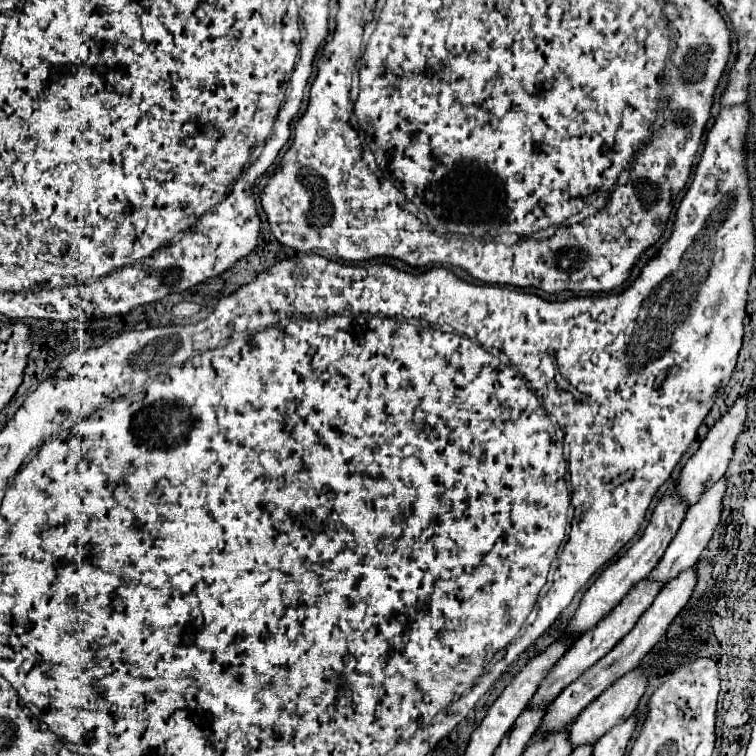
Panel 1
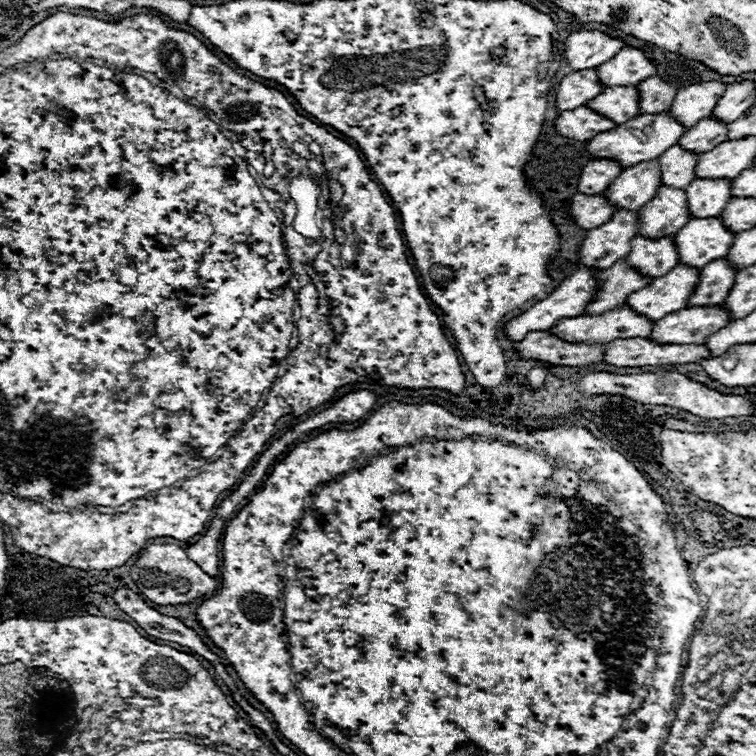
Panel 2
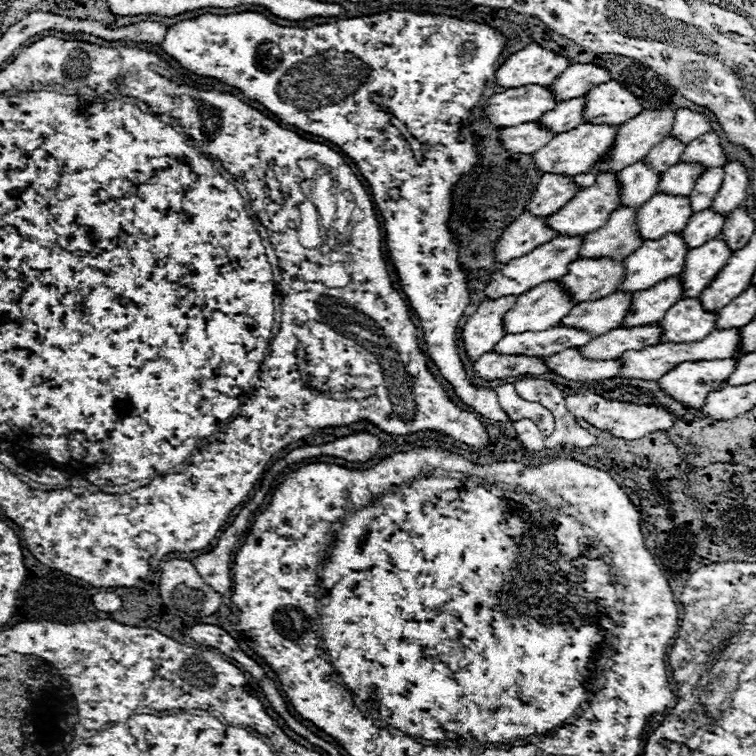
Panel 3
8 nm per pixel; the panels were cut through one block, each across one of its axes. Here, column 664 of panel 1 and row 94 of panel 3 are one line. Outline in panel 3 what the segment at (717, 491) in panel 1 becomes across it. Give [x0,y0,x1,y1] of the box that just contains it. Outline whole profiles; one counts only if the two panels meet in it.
[546,64,610,100]

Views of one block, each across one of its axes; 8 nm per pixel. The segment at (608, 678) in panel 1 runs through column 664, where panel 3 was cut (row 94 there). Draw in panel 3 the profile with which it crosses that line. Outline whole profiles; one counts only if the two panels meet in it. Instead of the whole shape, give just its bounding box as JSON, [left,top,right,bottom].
[584,82,642,126]

